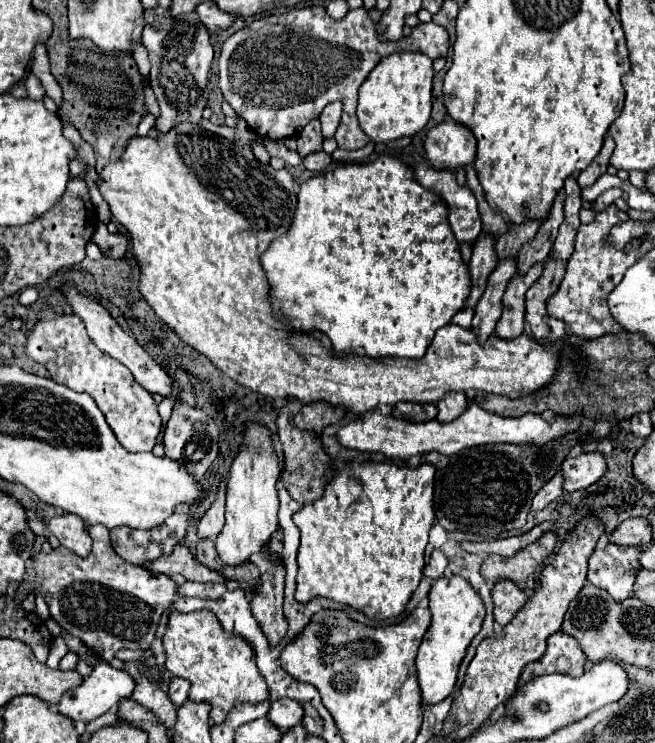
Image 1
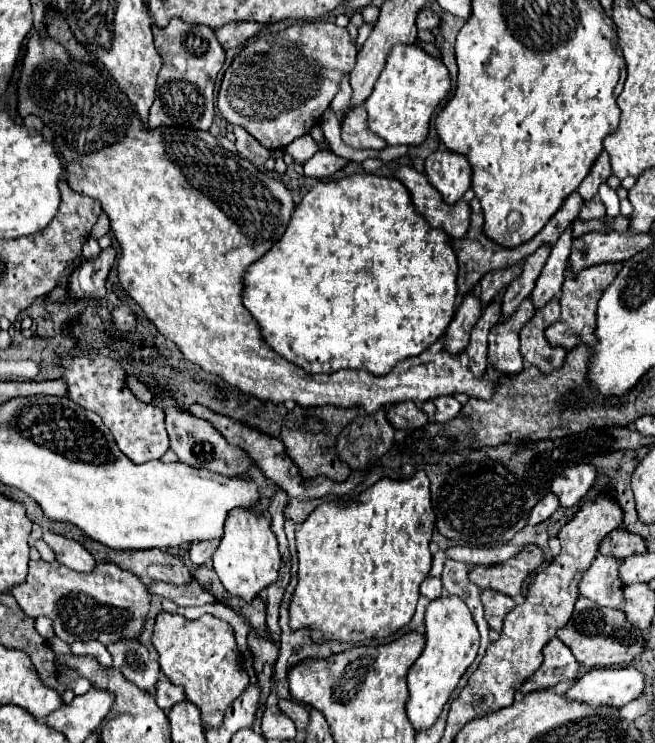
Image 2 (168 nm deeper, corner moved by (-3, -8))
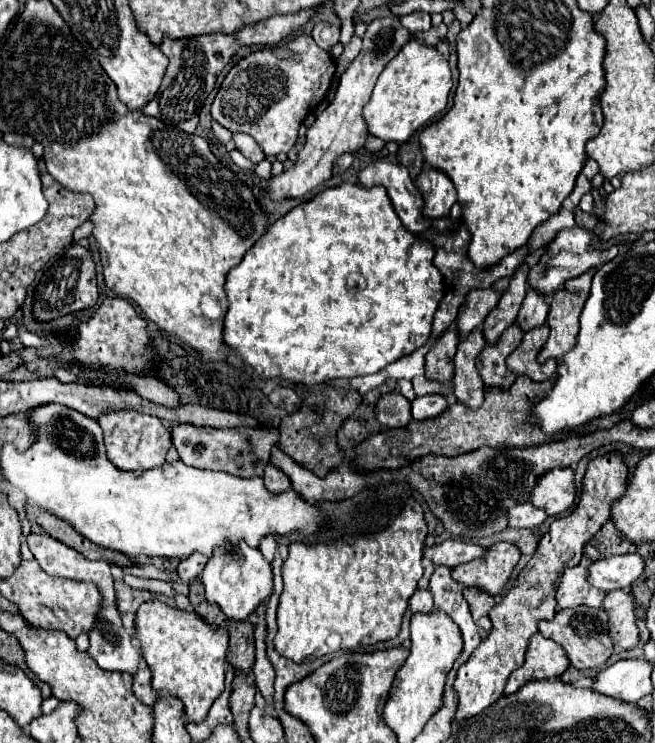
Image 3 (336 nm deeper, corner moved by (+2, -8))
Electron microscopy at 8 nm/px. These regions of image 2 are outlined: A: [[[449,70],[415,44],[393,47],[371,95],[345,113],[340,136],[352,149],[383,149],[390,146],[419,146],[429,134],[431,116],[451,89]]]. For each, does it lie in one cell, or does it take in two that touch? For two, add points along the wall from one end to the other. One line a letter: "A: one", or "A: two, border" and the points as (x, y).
A: two, border (365, 101), (367, 125), (387, 145)

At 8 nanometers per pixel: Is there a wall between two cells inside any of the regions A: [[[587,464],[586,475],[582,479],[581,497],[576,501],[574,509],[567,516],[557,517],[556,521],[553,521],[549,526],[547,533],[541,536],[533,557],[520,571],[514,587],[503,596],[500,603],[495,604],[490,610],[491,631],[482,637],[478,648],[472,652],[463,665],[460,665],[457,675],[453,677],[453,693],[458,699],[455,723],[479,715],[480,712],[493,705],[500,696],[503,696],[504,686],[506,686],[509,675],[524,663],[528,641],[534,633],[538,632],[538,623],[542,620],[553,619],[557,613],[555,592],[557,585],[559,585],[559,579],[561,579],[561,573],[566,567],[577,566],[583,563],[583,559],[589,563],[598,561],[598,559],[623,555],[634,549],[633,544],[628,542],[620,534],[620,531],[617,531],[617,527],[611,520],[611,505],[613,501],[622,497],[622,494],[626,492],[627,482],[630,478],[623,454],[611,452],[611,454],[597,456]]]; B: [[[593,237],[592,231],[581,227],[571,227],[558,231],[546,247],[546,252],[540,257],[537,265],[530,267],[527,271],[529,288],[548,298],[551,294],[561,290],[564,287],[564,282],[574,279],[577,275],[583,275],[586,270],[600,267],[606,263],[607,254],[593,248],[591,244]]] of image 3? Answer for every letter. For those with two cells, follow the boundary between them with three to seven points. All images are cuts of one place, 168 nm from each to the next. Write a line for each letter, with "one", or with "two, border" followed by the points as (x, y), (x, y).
A: two, border (610, 520), (608, 519), (585, 543), (582, 550), (583, 558)
B: one

